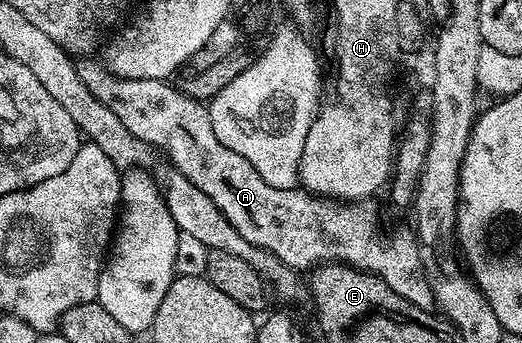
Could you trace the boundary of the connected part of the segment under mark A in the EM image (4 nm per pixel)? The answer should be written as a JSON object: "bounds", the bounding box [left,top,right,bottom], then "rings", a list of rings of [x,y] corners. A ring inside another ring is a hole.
{"bounds":[75,58,432,309],"rings":[[[99,58],[80,59],[75,69],[81,82],[89,86],[89,94],[93,94],[97,102],[109,106],[109,110],[113,110],[113,114],[121,118],[121,126],[125,126],[125,130],[129,130],[133,138],[145,142],[152,149],[160,148],[171,159],[170,167],[189,178],[189,182],[193,182],[193,186],[197,186],[197,190],[201,190],[201,194],[205,194],[209,202],[213,202],[217,210],[221,210],[221,214],[229,218],[233,230],[237,230],[237,234],[241,234],[245,242],[263,248],[266,252],[272,252],[282,264],[296,270],[311,270],[324,262],[338,262],[351,268],[360,268],[362,272],[372,272],[381,277],[394,292],[401,294],[401,298],[413,302],[413,306],[425,309],[432,307],[431,281],[427,279],[423,259],[419,253],[419,237],[410,227],[399,228],[396,232],[383,236],[382,230],[379,229],[379,208],[374,204],[374,199],[344,202],[326,196],[314,196],[299,186],[269,186],[269,182],[265,182],[257,174],[257,170],[253,170],[253,166],[249,166],[249,162],[241,158],[241,154],[236,154],[229,150],[229,146],[221,146],[221,142],[217,142],[217,134],[213,134],[211,109],[204,101],[186,96],[174,83],[171,84],[167,80],[114,76]]]}

